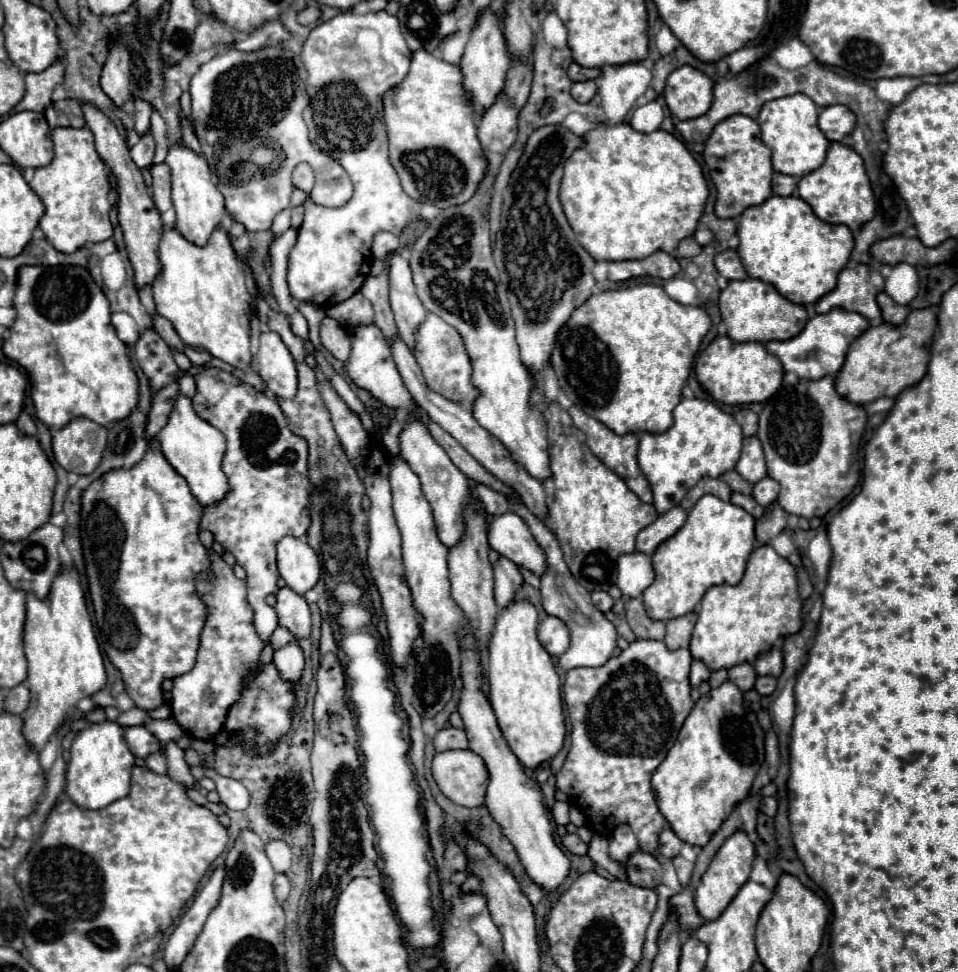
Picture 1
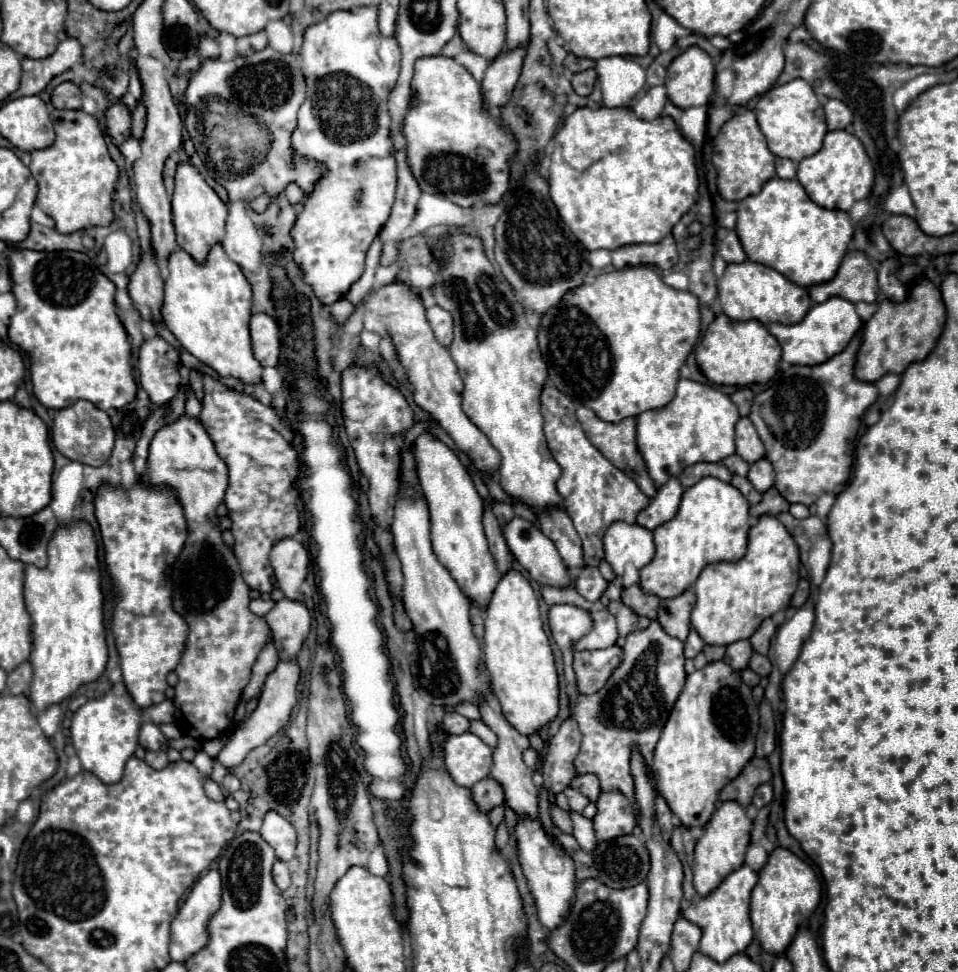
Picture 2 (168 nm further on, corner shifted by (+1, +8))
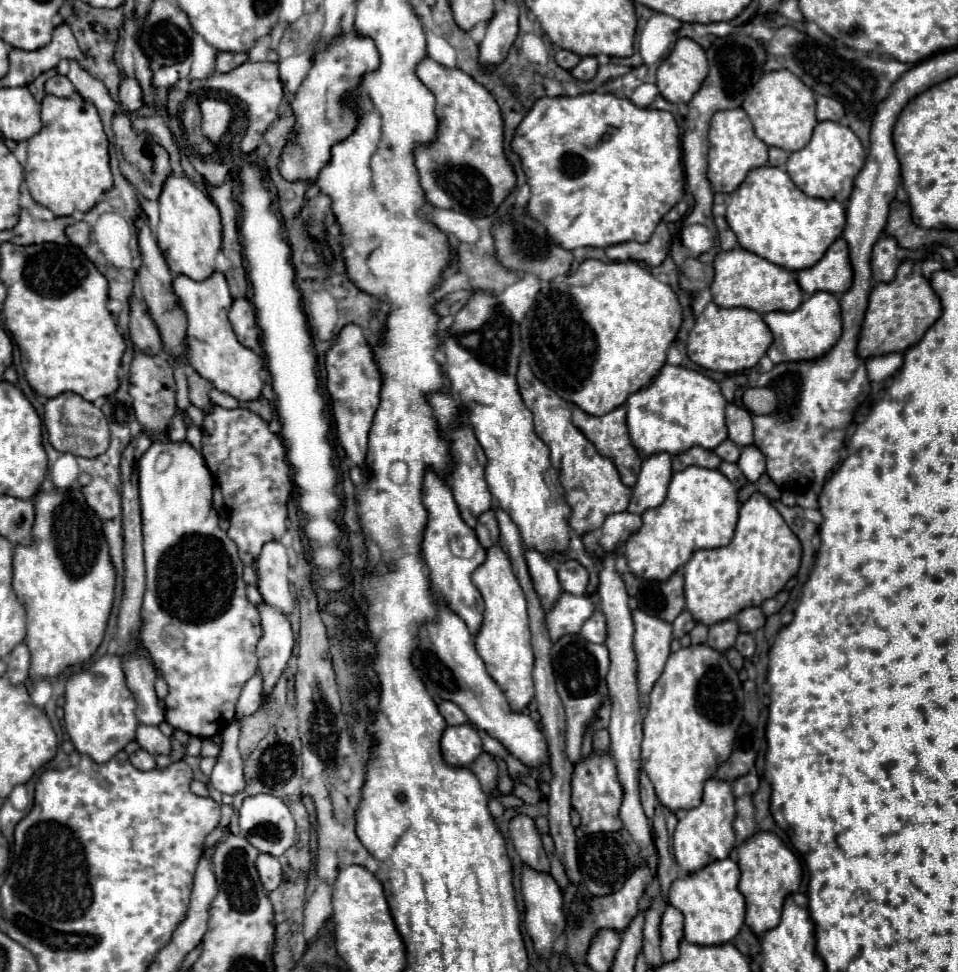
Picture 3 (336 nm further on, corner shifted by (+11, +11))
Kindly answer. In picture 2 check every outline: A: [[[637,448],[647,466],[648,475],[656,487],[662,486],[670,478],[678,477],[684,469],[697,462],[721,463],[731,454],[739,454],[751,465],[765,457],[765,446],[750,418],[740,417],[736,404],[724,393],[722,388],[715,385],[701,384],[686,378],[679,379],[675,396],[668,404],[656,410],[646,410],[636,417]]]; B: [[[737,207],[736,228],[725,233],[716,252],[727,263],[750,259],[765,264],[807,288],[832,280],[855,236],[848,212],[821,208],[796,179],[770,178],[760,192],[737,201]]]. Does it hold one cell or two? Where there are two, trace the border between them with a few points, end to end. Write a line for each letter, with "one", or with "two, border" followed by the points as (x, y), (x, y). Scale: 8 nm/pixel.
A: two, border (740, 417), (734, 426), (735, 452)
B: two, border (735, 230), (741, 248), (747, 258)

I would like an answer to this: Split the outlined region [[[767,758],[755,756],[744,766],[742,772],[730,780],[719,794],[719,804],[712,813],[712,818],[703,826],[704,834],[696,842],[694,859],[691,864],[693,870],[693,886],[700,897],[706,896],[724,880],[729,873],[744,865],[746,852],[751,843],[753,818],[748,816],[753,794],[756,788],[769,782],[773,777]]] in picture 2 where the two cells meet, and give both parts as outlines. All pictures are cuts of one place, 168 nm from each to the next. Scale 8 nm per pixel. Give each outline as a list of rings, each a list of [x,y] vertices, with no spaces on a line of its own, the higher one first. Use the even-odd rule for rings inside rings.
[[[755,756],[744,766],[742,772],[730,780],[720,791],[719,801],[736,800],[745,809],[750,808],[756,788],[773,777],[767,758]]]
[[[736,800],[719,801],[712,813],[712,818],[703,826],[704,834],[696,842],[694,859],[691,864],[693,870],[693,886],[700,897],[706,896],[724,880],[729,873],[744,865],[746,852],[751,843],[753,818],[748,816],[748,809]]]

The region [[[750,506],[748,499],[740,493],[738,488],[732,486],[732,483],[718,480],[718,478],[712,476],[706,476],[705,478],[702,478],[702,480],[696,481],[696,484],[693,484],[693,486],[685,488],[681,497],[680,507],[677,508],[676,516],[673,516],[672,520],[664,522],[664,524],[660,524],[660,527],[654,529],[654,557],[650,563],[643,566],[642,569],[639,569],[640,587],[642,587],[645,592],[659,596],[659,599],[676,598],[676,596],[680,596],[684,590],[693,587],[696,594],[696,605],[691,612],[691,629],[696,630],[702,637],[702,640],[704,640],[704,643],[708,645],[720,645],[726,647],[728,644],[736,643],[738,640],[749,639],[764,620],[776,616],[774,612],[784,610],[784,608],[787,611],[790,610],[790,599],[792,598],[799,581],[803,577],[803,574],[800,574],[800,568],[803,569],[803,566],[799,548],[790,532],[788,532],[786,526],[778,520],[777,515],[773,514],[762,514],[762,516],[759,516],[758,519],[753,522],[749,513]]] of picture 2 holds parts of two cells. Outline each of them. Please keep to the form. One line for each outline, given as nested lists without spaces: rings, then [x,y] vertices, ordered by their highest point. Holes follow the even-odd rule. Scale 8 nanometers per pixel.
[[[706,476],[685,488],[672,520],[653,531],[655,553],[652,561],[639,569],[639,585],[659,599],[676,598],[693,587],[708,564],[737,562],[747,552],[748,532],[752,525],[750,503],[732,483]]]
[[[762,514],[752,522],[748,532],[747,552],[737,562],[717,562],[708,564],[700,572],[693,589],[696,605],[691,612],[691,629],[696,630],[705,644],[728,646],[738,640],[749,639],[764,620],[776,616],[778,610],[790,610],[790,599],[794,594],[803,569],[799,548],[786,526],[778,520],[777,515]]]

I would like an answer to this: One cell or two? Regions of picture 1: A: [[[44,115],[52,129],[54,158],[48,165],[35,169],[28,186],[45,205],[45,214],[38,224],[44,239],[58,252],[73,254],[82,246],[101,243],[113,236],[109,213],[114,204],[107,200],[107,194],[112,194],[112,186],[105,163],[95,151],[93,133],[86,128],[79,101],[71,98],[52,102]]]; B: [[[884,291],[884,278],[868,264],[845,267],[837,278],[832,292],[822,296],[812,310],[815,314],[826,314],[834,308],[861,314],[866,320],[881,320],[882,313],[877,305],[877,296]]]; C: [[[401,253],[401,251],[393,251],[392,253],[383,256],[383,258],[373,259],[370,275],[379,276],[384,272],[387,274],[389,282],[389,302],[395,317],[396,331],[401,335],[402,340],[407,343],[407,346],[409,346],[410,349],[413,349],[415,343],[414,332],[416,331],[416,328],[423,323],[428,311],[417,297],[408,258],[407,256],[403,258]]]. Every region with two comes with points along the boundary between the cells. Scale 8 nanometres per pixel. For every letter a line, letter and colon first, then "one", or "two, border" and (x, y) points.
A: two, border (85, 127), (55, 127), (52, 129)
B: one
C: one

